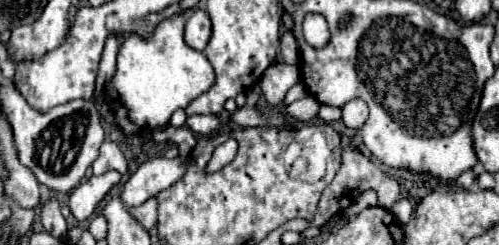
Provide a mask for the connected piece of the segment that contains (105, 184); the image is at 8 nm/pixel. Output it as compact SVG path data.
M109 171L102 175L92 175L87 182L81 182L77 188L69 192L69 208L71 214L83 222L87 220L97 208L112 187L121 180L117 171Z

